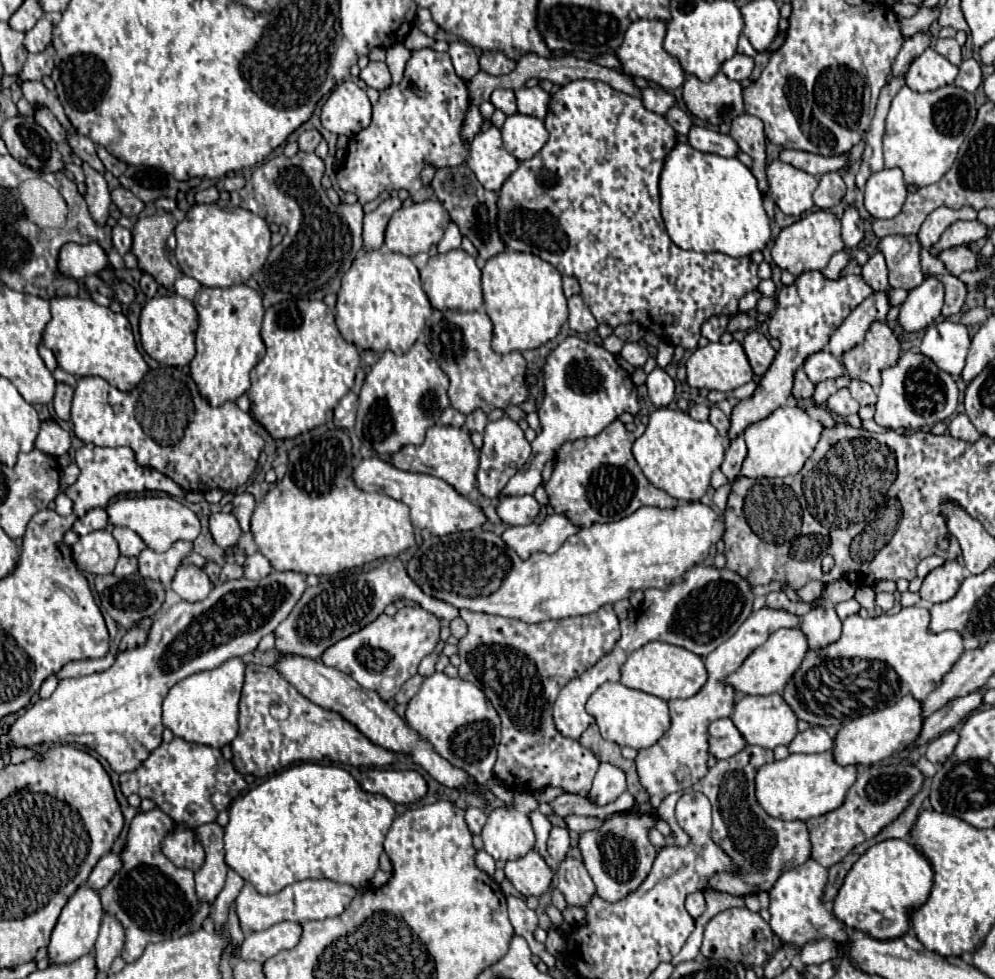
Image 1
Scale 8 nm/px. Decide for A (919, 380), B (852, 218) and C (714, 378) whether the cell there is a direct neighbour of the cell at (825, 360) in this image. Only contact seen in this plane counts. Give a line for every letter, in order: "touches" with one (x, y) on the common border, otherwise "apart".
A: apart
B: apart
C: apart

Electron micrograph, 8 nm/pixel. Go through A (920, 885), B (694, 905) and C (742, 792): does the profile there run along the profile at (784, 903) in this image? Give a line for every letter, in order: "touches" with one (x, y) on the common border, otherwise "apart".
A: touches (837, 919)
B: apart
C: touches (787, 870)

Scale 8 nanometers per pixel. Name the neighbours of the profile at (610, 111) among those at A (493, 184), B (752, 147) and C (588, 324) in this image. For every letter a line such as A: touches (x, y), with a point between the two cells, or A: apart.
A: touches (508, 177)
B: apart
C: touches (588, 308)

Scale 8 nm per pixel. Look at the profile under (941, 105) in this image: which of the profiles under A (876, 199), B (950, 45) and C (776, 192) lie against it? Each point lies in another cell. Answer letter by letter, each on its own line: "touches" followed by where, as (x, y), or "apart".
A: touches (902, 174)
B: apart
C: apart

